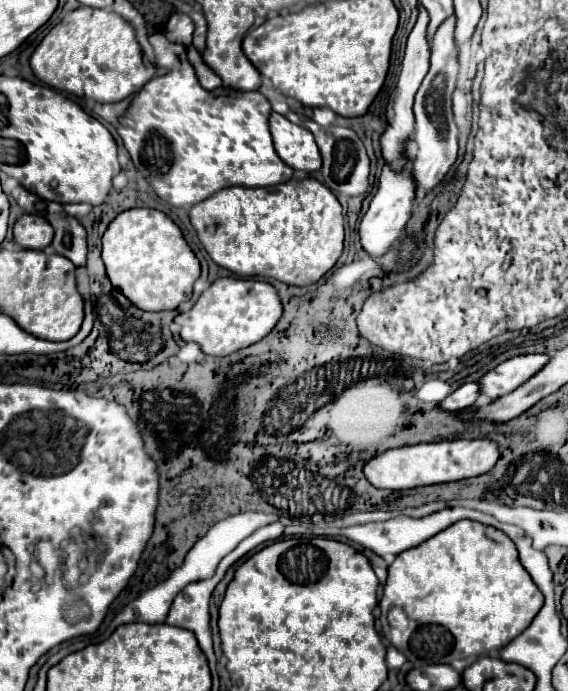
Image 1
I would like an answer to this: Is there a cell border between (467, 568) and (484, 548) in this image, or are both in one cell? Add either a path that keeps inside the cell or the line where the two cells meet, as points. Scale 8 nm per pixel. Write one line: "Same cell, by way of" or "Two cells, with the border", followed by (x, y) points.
Same cell, by way of (469, 556)

